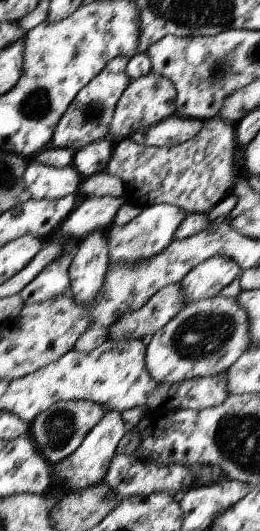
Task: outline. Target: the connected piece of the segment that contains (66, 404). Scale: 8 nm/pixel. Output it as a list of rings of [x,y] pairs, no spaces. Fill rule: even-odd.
[[[60,400],[45,409],[30,424],[29,435],[38,451],[52,466],[74,453],[90,430],[104,417],[106,409],[92,400]]]

